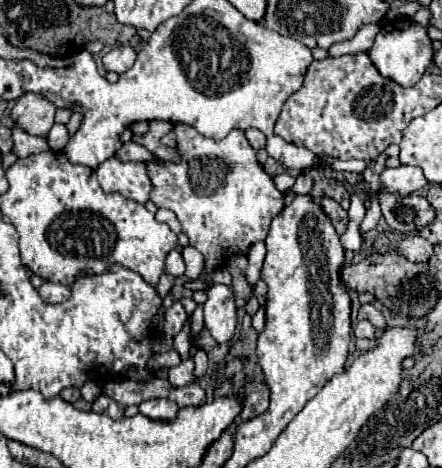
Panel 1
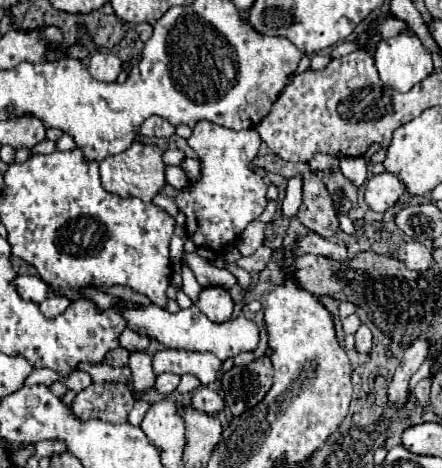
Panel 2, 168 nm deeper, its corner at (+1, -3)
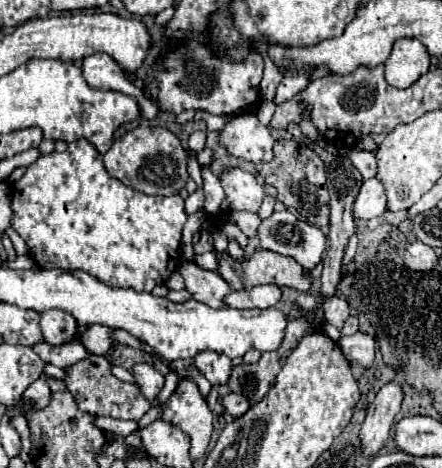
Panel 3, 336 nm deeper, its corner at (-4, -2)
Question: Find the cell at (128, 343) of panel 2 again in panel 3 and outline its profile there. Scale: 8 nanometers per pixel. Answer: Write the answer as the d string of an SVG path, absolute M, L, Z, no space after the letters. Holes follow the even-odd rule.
M93 325L87 327L79 341L83 343L83 347L93 353L93 355L107 355L107 351L111 349L111 329L105 325Z

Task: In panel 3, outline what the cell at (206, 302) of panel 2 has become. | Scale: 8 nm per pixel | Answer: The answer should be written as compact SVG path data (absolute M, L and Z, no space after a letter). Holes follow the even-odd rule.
M181 261L179 273L185 279L187 291L193 295L193 299L209 305L209 307L223 307L223 297L231 291L231 287L221 279L217 271L207 271L195 265L193 261Z

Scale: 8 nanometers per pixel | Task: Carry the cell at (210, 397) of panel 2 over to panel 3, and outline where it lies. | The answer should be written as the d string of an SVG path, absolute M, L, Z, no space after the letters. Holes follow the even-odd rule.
M229 393L227 397L223 397L223 405L225 405L227 413L233 417L241 417L251 407L249 399L245 399L243 395L235 395L235 393Z

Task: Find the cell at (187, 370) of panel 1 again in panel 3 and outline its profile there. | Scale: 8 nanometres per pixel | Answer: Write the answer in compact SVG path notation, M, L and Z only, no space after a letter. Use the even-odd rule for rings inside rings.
M143 361L133 365L133 377L135 377L135 383L141 387L141 393L149 401L153 401L159 395L161 387L165 383L165 377L155 367L151 367L151 365L143 363Z

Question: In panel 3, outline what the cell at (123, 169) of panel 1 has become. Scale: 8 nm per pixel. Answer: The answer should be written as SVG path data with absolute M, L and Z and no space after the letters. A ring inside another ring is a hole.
M135 127L117 139L103 155L105 169L113 177L143 191L145 195L177 195L189 179L187 159L189 155L181 141L165 127Z

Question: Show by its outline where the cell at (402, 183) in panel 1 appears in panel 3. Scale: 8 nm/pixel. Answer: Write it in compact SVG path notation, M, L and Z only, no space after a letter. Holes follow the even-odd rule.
M377 179L363 181L359 195L353 203L353 217L355 219L373 219L383 215L387 205L387 195L383 189L383 183Z

